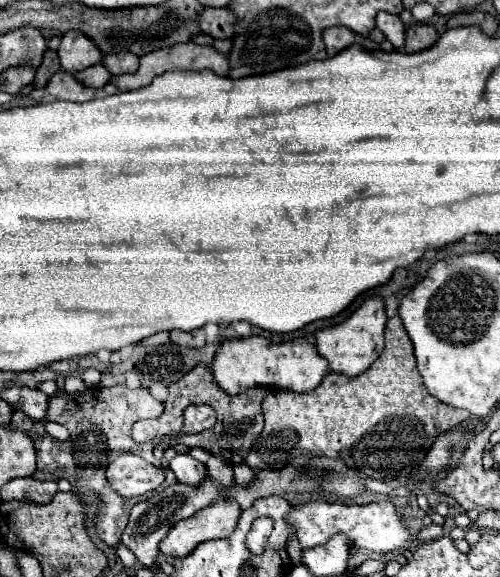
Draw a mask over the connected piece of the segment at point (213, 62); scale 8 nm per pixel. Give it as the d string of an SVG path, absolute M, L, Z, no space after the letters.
M173 45L171 49L157 49L155 53L147 53L141 57L141 67L137 69L137 73L131 73L131 75L123 75L123 77L111 77L109 83L113 83L119 91L131 91L131 89L141 89L145 85L149 85L153 81L153 77L161 75L161 73L167 73L167 71L203 71L203 69L209 69L217 75L227 75L229 71L229 63L227 63L227 57L217 53L211 45L203 47L203 45Z

